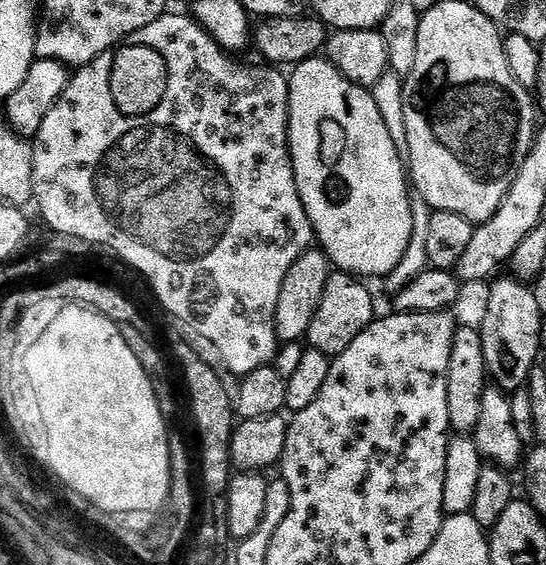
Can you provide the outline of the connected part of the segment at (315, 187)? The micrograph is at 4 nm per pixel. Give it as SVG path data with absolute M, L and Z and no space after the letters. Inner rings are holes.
M314 58L305 60L292 69L289 76L289 153L293 159L295 182L301 195L303 206L307 210L307 218L313 227L313 234L320 251L329 257L330 265L334 269L350 273L358 278L365 276L388 277L399 264L413 233L413 200L411 199L411 184L407 179L407 164L403 159L402 149L395 146L391 138L391 130L387 130L387 122L383 122L383 114L379 114L379 106L375 106L375 98L368 88L361 88L352 84L334 64L328 59Z

